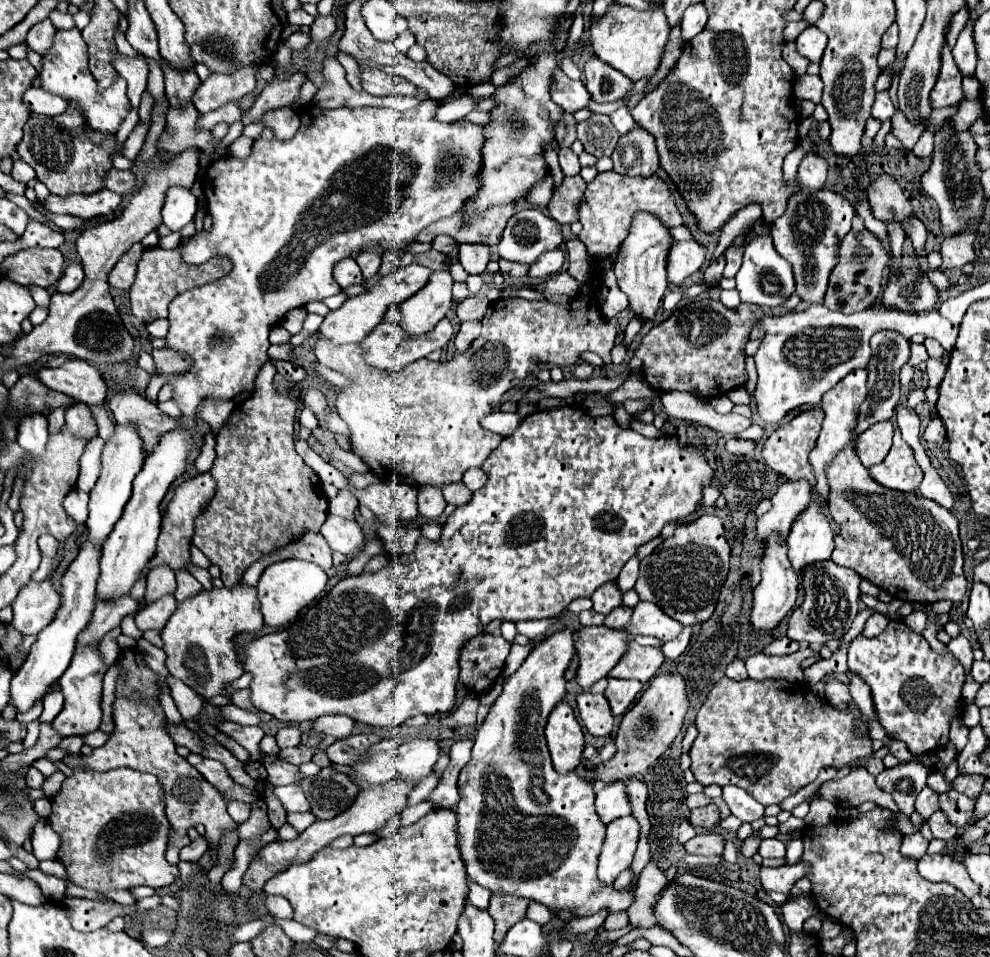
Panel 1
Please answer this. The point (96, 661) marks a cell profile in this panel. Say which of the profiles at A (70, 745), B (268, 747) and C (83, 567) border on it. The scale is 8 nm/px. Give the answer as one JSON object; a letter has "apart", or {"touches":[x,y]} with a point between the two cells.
{"A":{"touches":[74,735]},"B":"apart","C":{"touches":[69,663]}}

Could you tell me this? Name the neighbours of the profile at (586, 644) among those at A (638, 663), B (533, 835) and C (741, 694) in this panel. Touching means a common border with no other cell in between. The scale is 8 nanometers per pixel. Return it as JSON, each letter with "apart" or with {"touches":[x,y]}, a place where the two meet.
{"A":{"touches":[620,659]},"B":{"touches":[575,643]},"C":"apart"}

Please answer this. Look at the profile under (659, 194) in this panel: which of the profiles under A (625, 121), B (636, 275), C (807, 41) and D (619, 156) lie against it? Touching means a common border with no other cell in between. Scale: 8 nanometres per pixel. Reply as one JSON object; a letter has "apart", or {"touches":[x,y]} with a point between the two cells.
{"A":"apart","B":{"touches":[638,212]},"C":"apart","D":{"touches":[632,175]}}

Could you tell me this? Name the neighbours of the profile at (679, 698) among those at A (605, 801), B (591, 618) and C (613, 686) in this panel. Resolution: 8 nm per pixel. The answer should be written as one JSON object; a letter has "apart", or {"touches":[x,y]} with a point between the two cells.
{"A":{"touches":[615,780]},"B":"apart","C":{"touches":[626,711]}}

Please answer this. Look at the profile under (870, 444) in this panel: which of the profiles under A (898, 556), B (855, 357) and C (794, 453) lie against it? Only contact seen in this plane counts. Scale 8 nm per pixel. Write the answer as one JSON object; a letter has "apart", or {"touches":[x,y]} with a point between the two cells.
{"A":{"touches":[857,456]},"B":"apart","C":"apart"}

